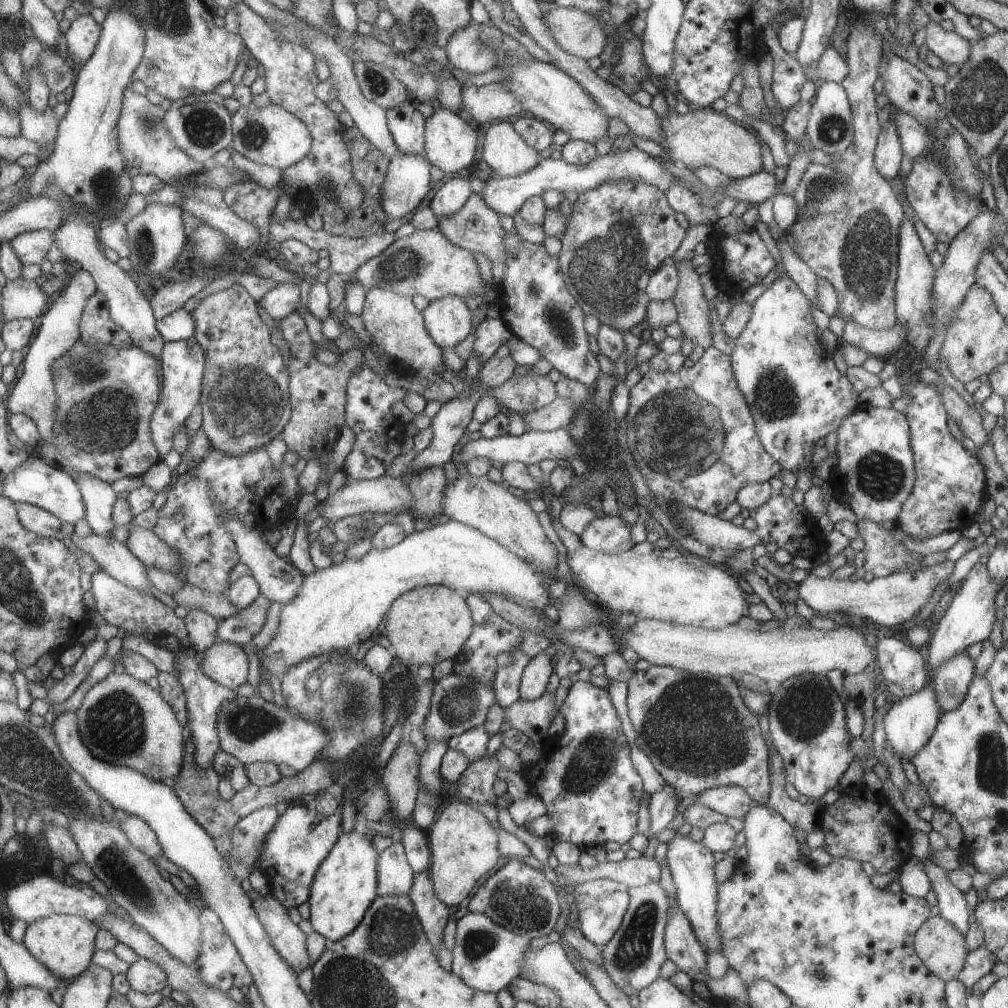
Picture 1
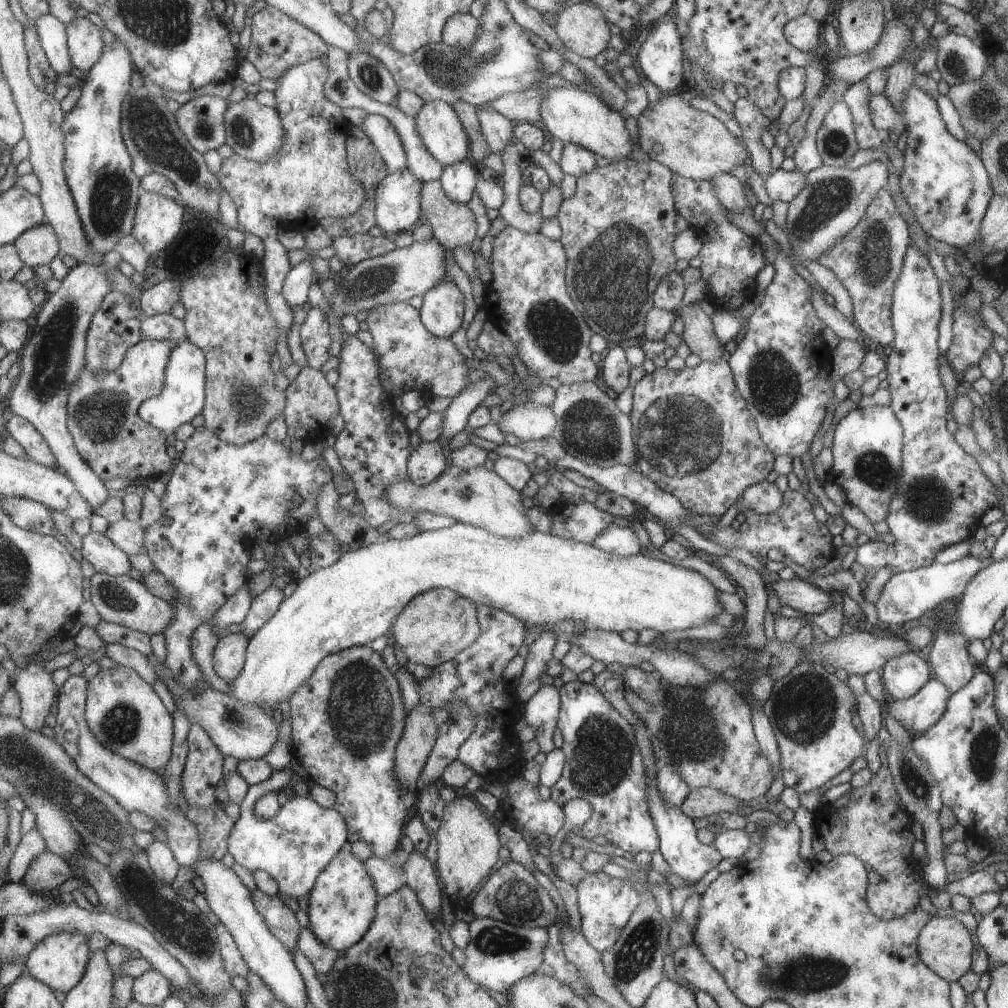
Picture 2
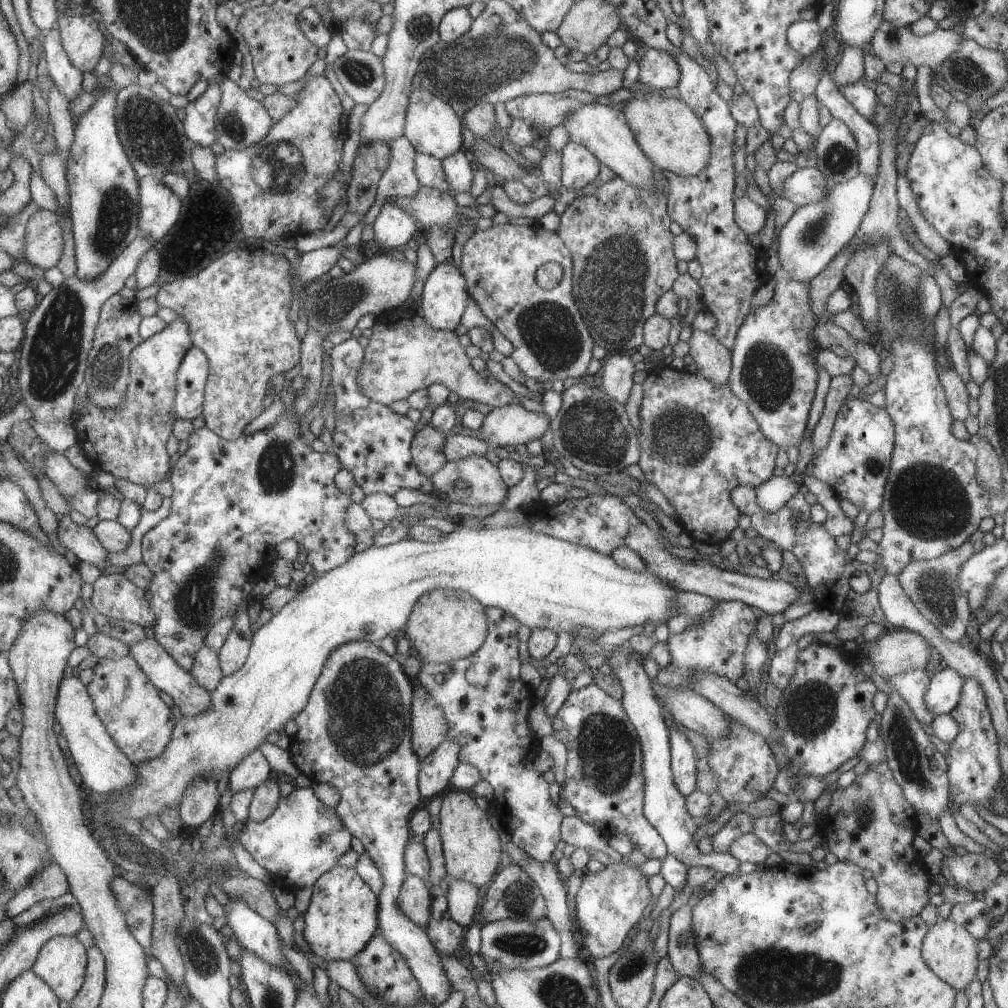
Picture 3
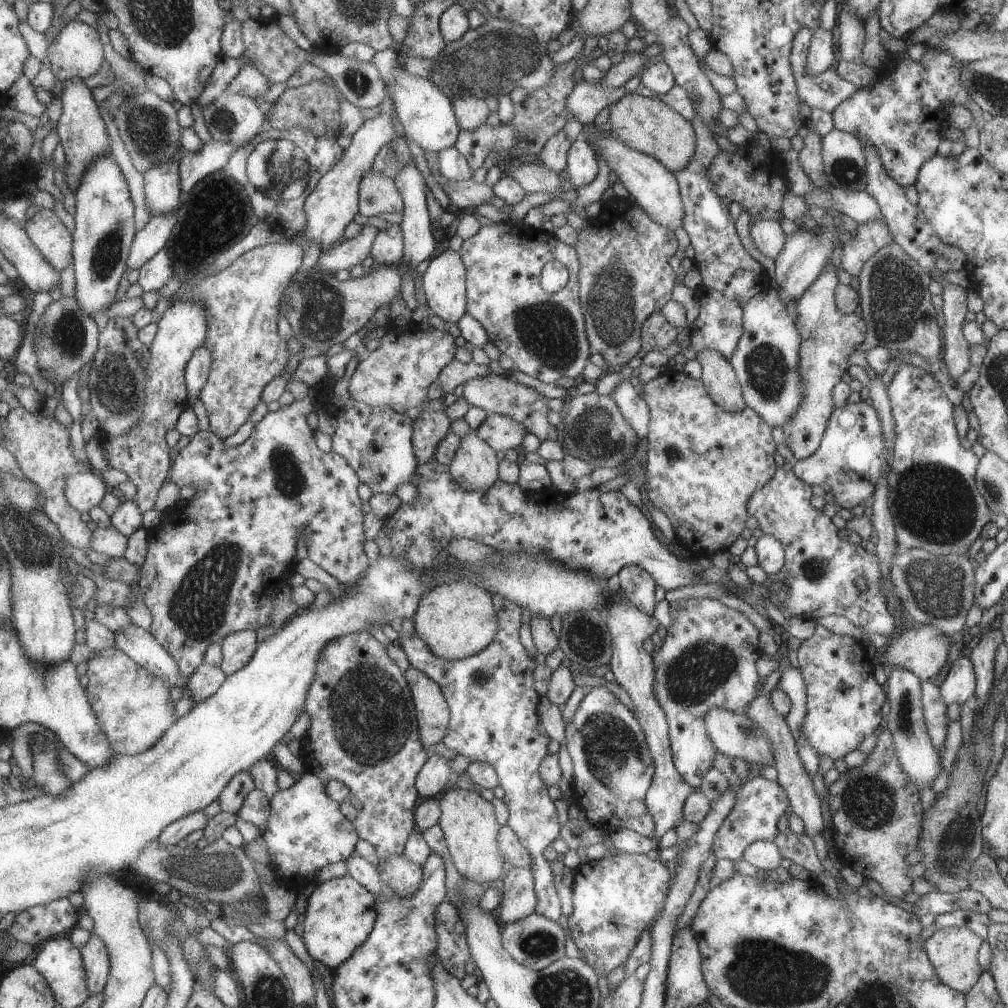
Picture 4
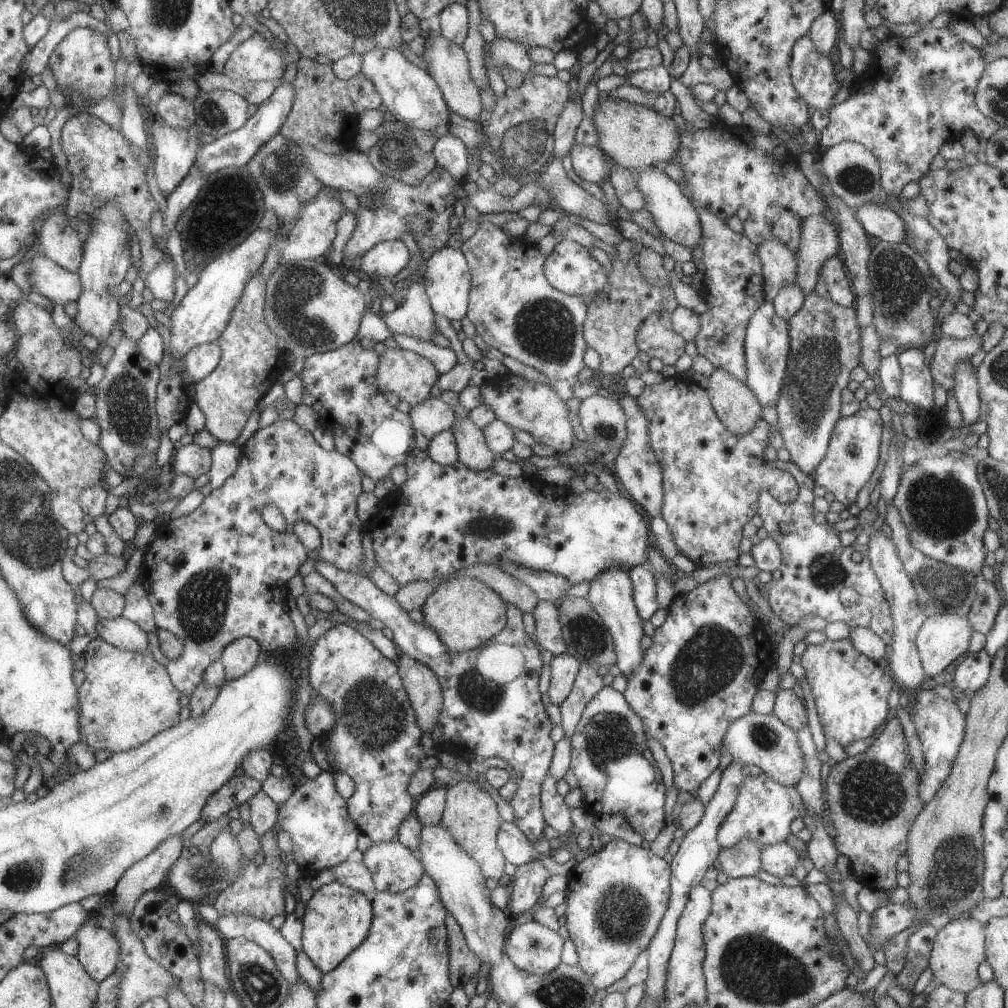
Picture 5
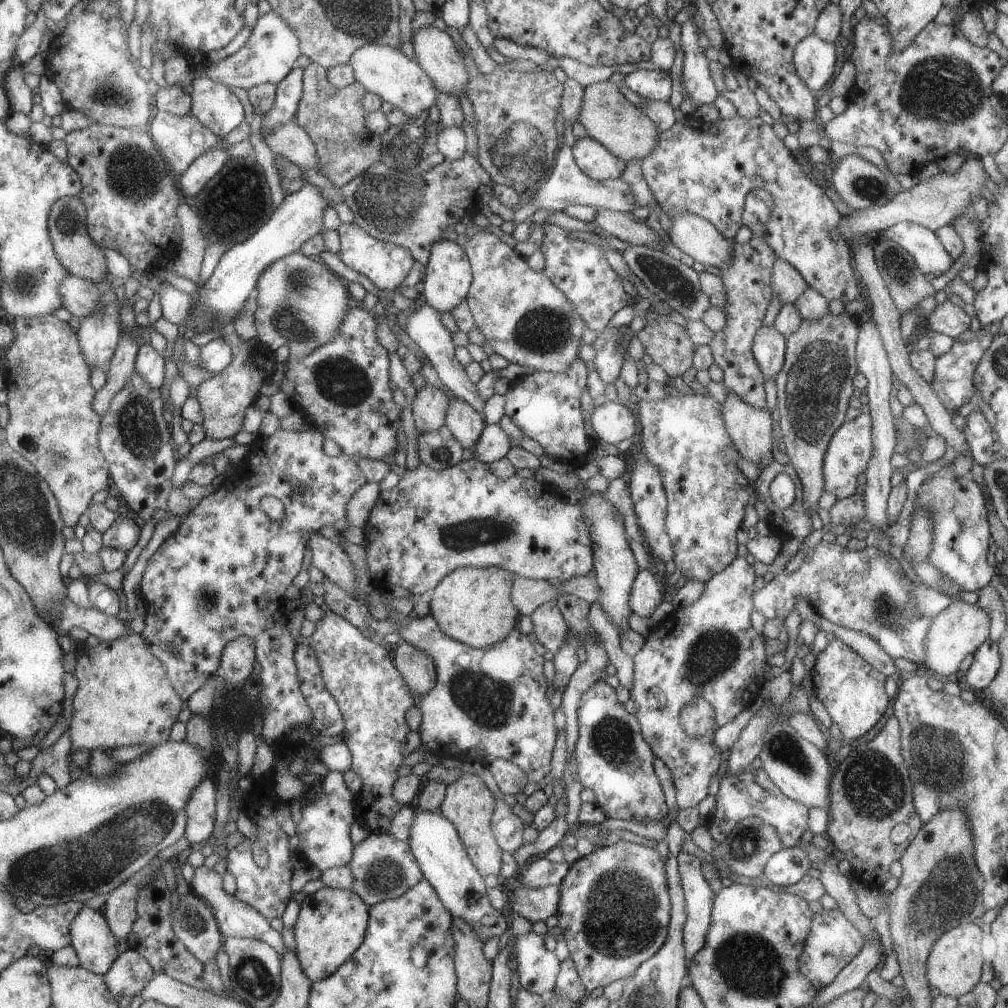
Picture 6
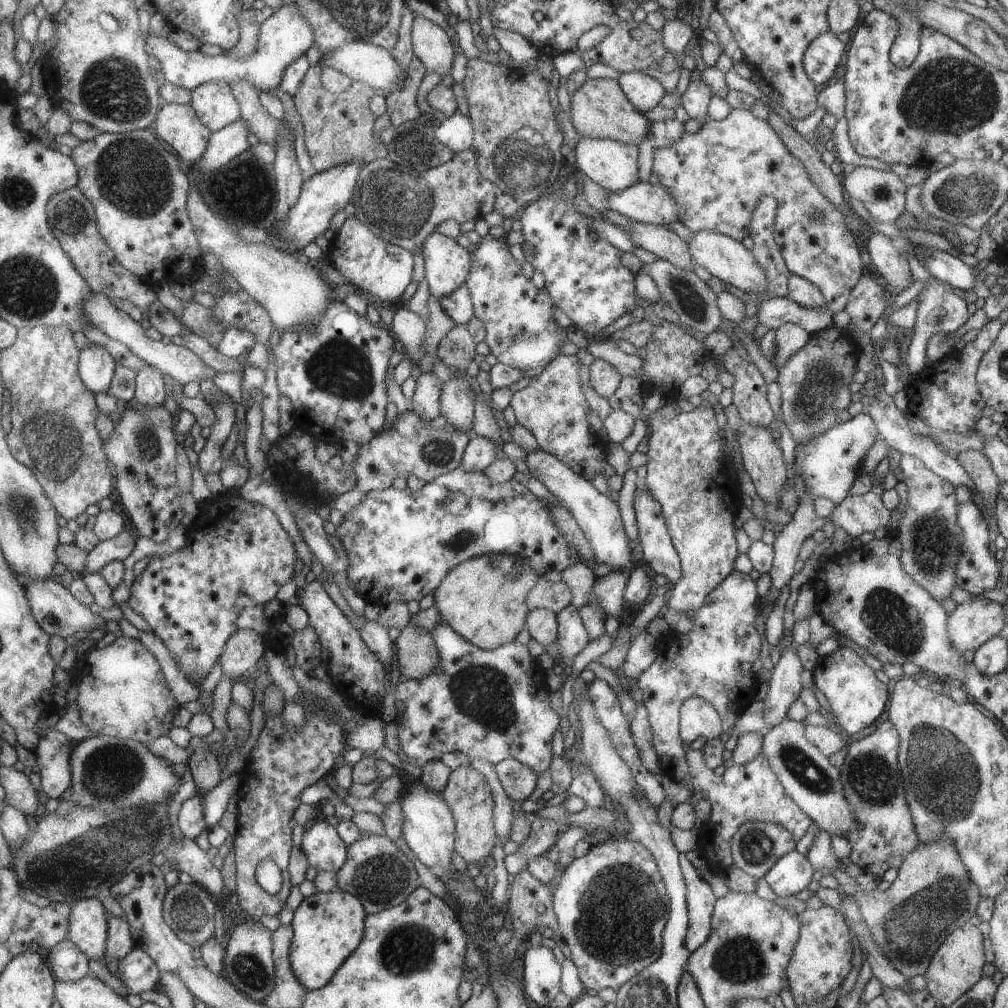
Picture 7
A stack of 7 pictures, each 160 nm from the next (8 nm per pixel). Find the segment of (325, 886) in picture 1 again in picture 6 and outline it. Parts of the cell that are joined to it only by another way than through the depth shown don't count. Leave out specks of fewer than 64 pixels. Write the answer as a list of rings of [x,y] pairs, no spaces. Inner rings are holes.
[[[321,887],[305,895],[292,926],[294,953],[303,974],[311,982],[333,974],[355,952],[363,940],[368,923],[368,906],[349,889]]]

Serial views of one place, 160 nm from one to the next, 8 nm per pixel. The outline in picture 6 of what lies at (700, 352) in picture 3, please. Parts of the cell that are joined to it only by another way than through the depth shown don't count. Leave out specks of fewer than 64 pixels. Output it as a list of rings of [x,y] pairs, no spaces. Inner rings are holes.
[[[729,391],[725,402],[720,406],[720,413],[739,456],[753,462],[759,470],[771,464],[773,420],[769,417],[770,412],[749,406]]]

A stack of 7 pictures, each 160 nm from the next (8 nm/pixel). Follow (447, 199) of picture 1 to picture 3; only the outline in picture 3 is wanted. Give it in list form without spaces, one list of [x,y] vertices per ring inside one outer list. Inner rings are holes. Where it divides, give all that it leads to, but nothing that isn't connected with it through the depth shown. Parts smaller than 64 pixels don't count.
[[[459,149],[440,161],[452,194],[469,191],[474,173],[467,150]]]

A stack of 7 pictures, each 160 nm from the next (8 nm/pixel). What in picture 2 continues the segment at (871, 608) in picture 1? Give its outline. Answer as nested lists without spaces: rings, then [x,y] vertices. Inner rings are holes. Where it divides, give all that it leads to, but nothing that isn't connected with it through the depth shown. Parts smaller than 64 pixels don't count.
[[[989,554],[981,559],[981,556],[965,555],[947,564],[931,563],[926,567],[919,567],[912,571],[903,571],[892,574],[882,586],[881,594],[874,605],[878,620],[885,624],[903,624],[913,618],[919,618],[926,610],[947,598],[955,598],[957,601],[962,597],[965,585],[983,567],[992,563]],[[797,576],[769,583],[768,589],[773,590],[780,606],[789,606],[805,616],[819,614],[830,605],[829,593]]]

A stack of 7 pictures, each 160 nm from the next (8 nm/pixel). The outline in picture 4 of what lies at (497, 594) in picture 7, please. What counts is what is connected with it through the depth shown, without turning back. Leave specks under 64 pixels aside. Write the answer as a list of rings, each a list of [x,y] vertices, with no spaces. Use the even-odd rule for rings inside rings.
[[[465,579],[435,585],[417,600],[416,611],[411,617],[414,622],[414,632],[428,646],[431,654],[447,659],[459,660],[477,654],[483,650],[495,636],[497,630],[497,617],[492,605],[492,594],[481,585],[471,583]]]

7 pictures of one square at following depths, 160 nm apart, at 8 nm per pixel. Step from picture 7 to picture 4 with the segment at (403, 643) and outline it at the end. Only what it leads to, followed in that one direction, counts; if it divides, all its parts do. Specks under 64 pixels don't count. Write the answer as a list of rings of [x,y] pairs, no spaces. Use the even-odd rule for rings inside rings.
[[[411,666],[404,670],[403,674],[413,698],[420,741],[429,751],[431,745],[441,740],[441,737],[445,734],[447,725],[450,722],[448,704],[445,702],[439,685],[434,680],[431,680],[426,674],[419,672],[416,668]]]

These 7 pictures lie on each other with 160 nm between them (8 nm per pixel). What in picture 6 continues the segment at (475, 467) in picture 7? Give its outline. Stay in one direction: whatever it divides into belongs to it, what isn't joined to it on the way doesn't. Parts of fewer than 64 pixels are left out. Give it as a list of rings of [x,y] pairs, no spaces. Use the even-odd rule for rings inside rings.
[[[498,424],[484,425],[477,442],[472,446],[470,452],[465,454],[465,457],[488,465],[501,457],[505,457],[509,448],[511,447],[508,437]]]

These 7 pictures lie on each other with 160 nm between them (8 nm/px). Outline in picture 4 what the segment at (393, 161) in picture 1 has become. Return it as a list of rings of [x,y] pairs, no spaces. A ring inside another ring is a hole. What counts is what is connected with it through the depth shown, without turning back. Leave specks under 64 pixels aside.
[[[393,223],[387,230],[378,230],[370,246],[369,256],[375,266],[394,266],[402,262],[402,232],[400,225]]]

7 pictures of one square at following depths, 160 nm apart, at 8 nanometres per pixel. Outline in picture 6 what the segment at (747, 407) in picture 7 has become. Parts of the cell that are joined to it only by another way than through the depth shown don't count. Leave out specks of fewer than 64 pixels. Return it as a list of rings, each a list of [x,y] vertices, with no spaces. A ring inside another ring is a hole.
[[[763,189],[750,190],[745,195],[742,206],[742,224],[751,231],[752,237],[743,244],[732,244],[732,262],[719,267],[718,277],[725,287],[726,313],[724,328],[716,333],[708,344],[713,363],[723,372],[722,383],[731,393],[756,409],[767,410],[765,393],[763,393],[764,376],[756,365],[751,352],[751,343],[755,333],[762,327],[762,320],[769,306],[772,286],[770,283],[772,266],[776,256],[773,249],[766,243],[766,224],[774,200],[771,194]]]

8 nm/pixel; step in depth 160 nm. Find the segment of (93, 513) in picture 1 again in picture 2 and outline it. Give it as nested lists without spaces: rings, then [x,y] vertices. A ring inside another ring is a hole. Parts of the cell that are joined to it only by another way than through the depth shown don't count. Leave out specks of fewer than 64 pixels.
[[[78,263],[76,266],[68,270],[67,276],[64,276],[61,280],[60,286],[53,293],[49,293],[46,296],[45,302],[36,310],[35,315],[31,319],[31,338],[27,339],[25,345],[23,345],[23,350],[20,350],[18,357],[18,366],[20,368],[19,378],[13,390],[11,390],[11,396],[9,398],[9,408],[13,415],[17,415],[23,418],[26,418],[40,433],[41,436],[45,439],[47,446],[51,449],[53,453],[55,462],[57,463],[57,470],[60,470],[69,477],[69,480],[77,487],[77,490],[81,493],[81,496],[87,501],[87,504],[92,508],[94,513],[94,508],[98,507],[107,497],[107,489],[103,485],[103,481],[91,470],[91,467],[79,456],[77,449],[75,448],[74,442],[72,441],[72,436],[66,427],[66,404],[67,397],[71,388],[71,385],[76,381],[79,371],[85,366],[84,359],[84,350],[85,350],[85,337],[86,332],[92,317],[92,314],[95,312],[96,308],[101,304],[104,294],[107,294],[111,291],[110,280],[107,276],[107,271],[101,265],[86,265],[85,263]]]

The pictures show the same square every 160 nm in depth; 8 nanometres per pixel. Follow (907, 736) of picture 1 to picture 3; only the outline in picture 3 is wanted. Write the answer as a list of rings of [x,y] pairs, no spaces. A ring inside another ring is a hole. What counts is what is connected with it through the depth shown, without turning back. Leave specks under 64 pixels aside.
[[[941,666],[930,679],[924,694],[929,712],[934,716],[950,713],[960,699],[964,679],[951,667]]]

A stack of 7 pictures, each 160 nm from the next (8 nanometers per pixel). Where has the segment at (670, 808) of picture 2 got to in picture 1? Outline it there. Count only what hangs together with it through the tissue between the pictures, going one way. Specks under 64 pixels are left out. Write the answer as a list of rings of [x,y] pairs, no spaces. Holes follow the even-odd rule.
[[[676,833],[666,842],[667,864],[676,887],[676,904],[689,920],[696,939],[702,947],[720,952],[720,934],[716,912],[716,880],[712,852],[701,842],[693,841],[688,835]]]

